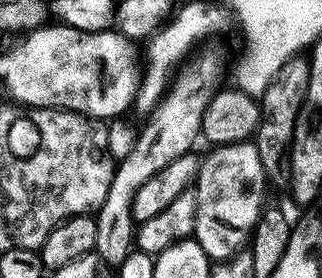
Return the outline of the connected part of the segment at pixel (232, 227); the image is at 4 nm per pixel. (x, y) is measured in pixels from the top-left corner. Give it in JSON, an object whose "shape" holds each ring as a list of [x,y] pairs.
{"shape":[[[253,141],[229,142],[226,146],[214,146],[211,151],[206,159],[201,159],[192,190],[196,200],[192,237],[212,260],[226,260],[234,246],[247,239],[247,232],[257,222],[266,174]]]}

